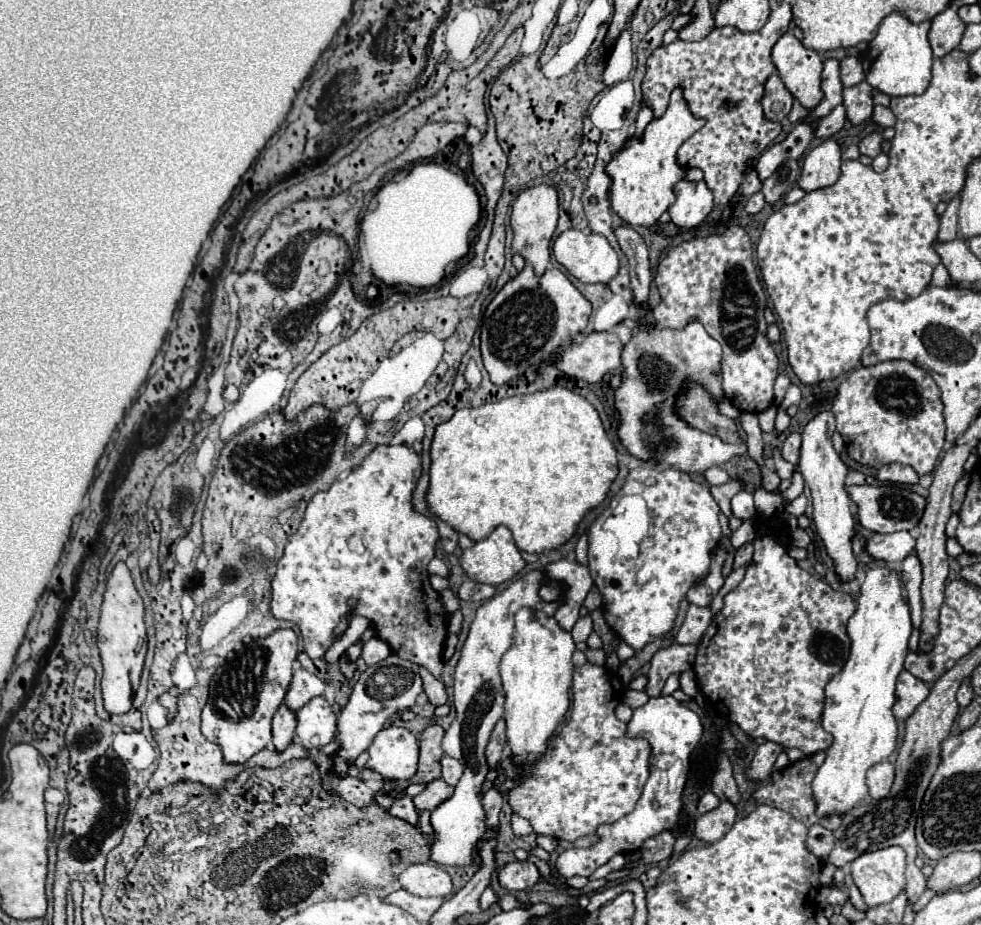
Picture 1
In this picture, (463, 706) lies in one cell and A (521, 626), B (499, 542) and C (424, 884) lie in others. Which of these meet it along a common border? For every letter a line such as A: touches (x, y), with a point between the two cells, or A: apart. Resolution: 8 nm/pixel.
A: touches (510, 646)
B: touches (509, 581)
C: touches (439, 864)

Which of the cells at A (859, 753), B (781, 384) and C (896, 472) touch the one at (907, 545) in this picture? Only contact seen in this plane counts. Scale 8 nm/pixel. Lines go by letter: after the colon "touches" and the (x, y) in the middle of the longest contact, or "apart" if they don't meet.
A: touches (884, 563)
B: apart
C: apart

